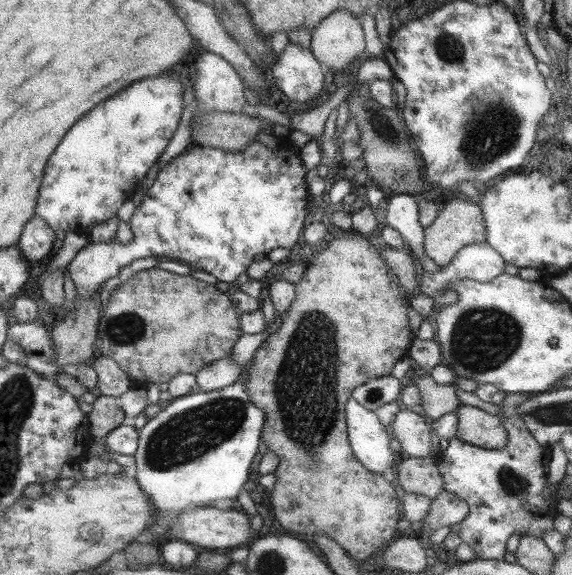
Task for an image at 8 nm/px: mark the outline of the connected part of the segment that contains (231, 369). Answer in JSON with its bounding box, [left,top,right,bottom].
[195,355,243,392]

